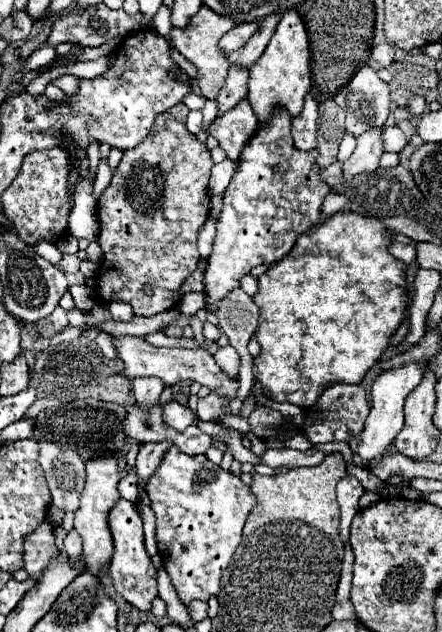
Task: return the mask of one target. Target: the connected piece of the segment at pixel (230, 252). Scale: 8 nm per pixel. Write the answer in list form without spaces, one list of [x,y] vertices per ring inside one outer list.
[[[273,108],[269,122],[259,124],[257,132],[245,144],[237,160],[237,170],[231,178],[231,184],[223,192],[223,208],[217,220],[217,234],[213,240],[211,256],[207,260],[205,296],[211,310],[217,310],[217,302],[227,292],[239,286],[243,274],[249,274],[249,270],[257,264],[279,262],[281,258],[285,258],[287,252],[291,252],[301,234],[305,234],[307,230],[311,230],[321,222],[321,202],[331,192],[331,188],[327,186],[327,182],[323,182],[323,178],[319,178],[321,168],[315,162],[317,156],[319,156],[317,148],[307,152],[295,148],[291,136],[291,116],[289,110],[285,108]]]

